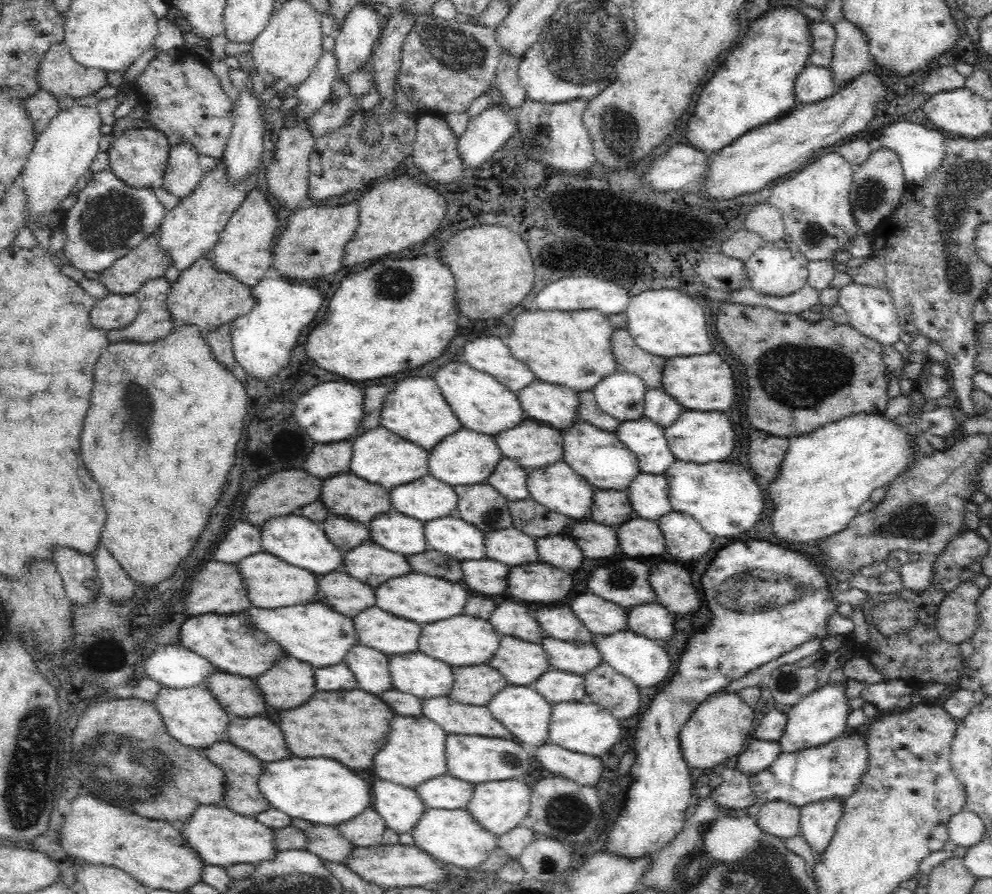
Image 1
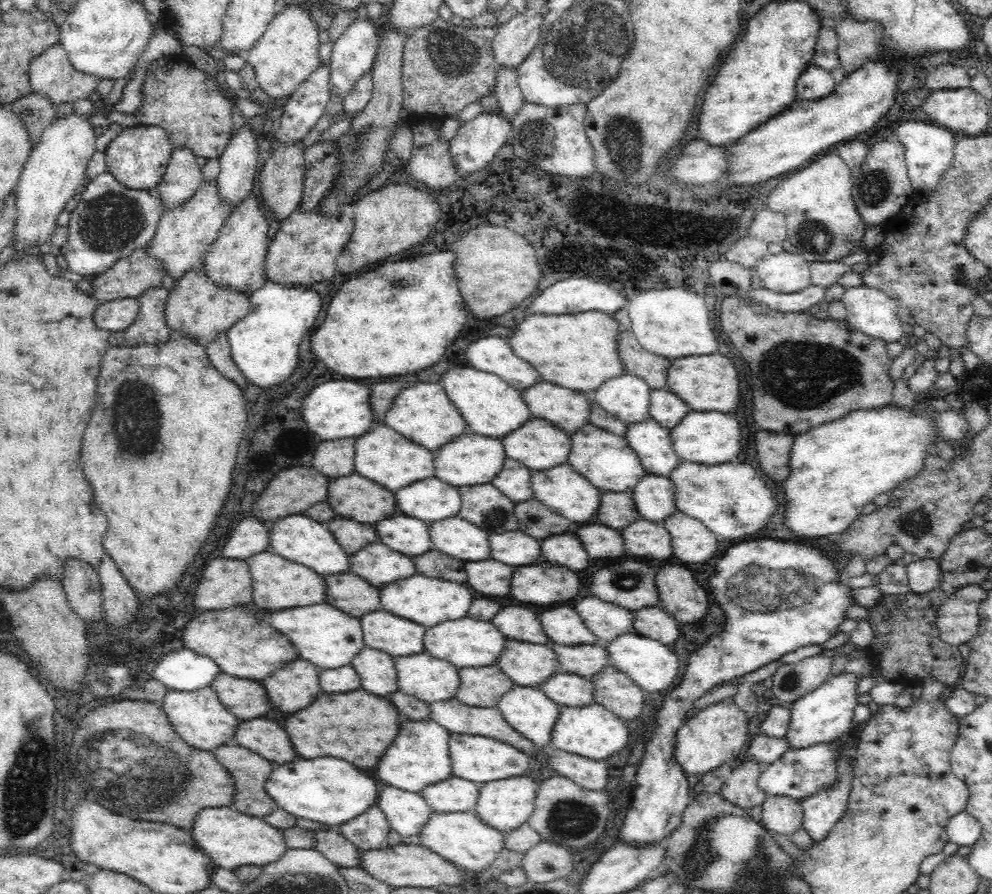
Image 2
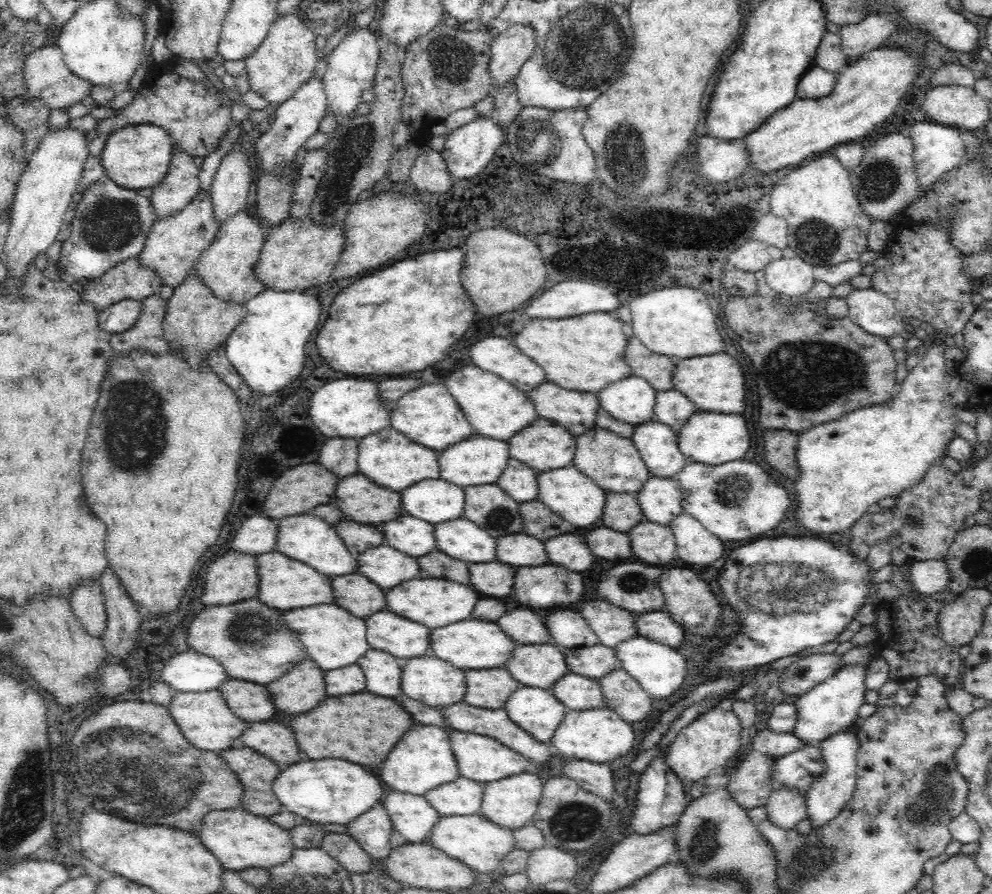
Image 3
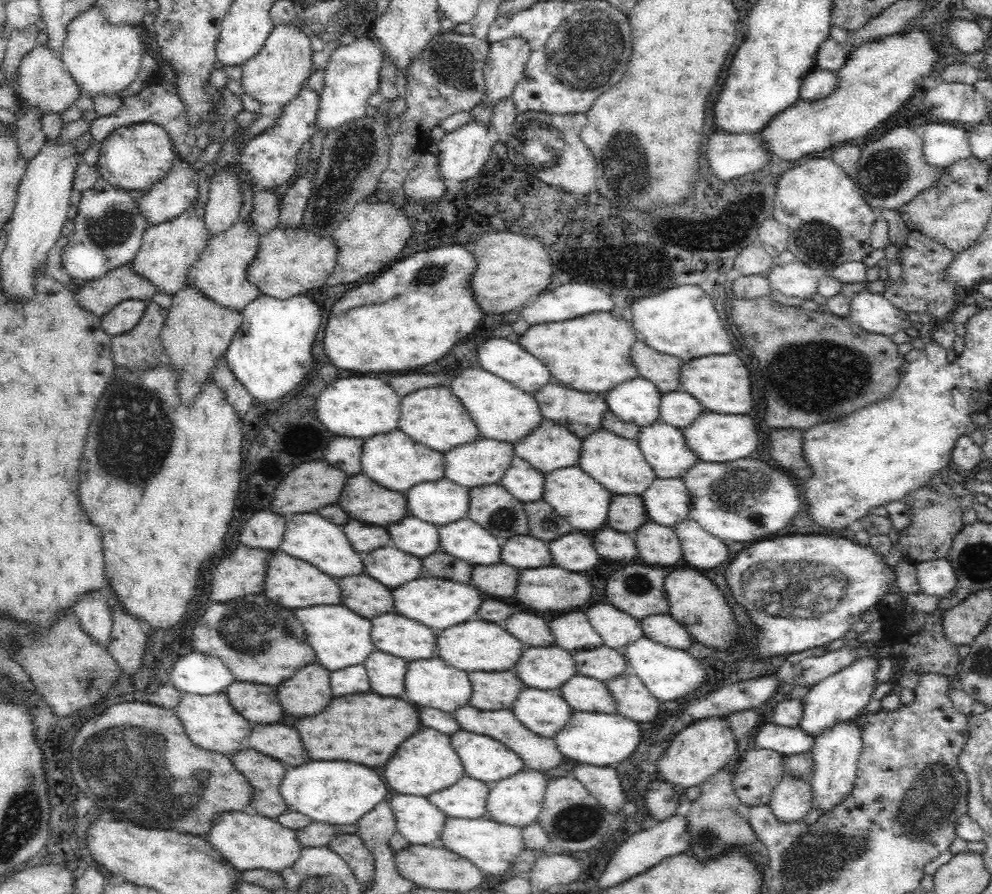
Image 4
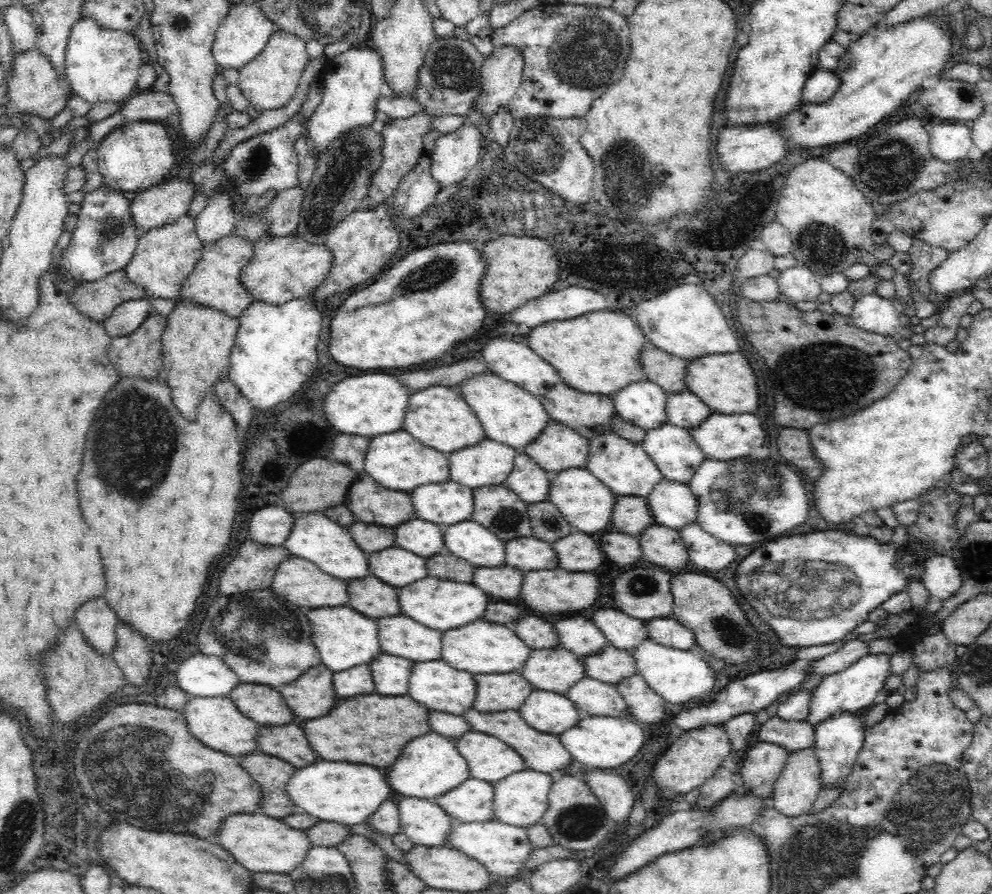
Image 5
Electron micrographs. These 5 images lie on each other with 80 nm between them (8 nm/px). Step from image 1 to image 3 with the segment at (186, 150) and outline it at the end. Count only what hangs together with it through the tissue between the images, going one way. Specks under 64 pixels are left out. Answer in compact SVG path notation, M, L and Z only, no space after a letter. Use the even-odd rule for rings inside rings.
M174 151L166 176L152 188L152 205L158 218L182 210L200 189L199 168L194 157L186 151Z

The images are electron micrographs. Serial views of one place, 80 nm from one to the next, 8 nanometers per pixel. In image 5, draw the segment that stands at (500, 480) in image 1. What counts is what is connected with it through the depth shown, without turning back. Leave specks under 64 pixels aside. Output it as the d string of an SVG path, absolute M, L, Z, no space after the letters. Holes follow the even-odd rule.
M518 452L513 460L510 474L503 482L522 502L534 504L547 500L549 474L542 470L533 460Z

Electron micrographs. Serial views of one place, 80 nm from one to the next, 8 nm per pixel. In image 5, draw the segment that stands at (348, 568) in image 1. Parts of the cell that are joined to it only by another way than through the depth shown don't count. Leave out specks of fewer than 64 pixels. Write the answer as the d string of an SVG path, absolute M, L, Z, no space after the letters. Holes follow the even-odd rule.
M384 548L368 554L368 572L395 589L412 584L427 574L426 558L402 548Z

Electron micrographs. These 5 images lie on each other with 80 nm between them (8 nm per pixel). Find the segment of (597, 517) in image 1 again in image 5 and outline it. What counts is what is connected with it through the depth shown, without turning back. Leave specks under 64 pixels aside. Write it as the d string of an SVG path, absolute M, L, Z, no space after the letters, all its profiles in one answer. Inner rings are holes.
M643 496L615 497L614 510L612 510L612 528L618 532L626 532L636 536L642 528L652 524L651 513Z

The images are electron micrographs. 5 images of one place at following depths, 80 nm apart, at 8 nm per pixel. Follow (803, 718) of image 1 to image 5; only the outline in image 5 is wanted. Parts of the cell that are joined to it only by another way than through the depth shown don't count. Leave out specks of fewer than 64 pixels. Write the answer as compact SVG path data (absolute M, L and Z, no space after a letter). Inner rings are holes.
M871 652L861 656L844 670L825 676L818 686L812 689L805 721L815 728L822 722L838 716L840 712L854 715L864 713L874 705L874 698L884 687L884 682L890 674L888 655Z

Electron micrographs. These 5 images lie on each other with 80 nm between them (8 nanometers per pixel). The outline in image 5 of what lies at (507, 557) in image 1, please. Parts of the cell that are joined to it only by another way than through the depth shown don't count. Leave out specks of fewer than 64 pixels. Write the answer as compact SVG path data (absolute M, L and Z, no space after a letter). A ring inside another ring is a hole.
M522 536L506 542L506 566L514 566L518 570L556 568L558 560L554 560L554 550L548 542L534 536Z

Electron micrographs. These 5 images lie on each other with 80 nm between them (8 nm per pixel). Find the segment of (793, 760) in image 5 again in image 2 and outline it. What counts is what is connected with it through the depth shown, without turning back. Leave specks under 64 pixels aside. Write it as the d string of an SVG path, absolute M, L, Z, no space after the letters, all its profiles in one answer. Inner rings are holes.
M770 796L761 805L760 829L766 829L774 836L786 838L802 829L802 804L784 796Z

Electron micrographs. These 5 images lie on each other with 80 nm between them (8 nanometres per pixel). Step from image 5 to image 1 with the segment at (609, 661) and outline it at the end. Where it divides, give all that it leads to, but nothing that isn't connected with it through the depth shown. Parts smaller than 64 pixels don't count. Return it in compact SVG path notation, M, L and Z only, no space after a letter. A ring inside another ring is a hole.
M544 636L539 643L546 653L549 666L570 674L584 676L590 669L602 663L598 651L588 641L563 641Z

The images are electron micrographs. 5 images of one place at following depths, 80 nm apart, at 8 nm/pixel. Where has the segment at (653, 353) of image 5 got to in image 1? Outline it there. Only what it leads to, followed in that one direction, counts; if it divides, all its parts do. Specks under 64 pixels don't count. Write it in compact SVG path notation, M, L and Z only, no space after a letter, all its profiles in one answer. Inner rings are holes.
M612 328L610 346L619 369L636 373L648 389L660 388L659 380L665 359L642 350L622 328Z

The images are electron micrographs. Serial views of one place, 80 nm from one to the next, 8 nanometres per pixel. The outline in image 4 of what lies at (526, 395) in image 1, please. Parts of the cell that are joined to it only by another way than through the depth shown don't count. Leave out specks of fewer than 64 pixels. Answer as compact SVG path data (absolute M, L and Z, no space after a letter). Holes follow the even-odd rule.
M553 381L545 384L532 395L540 409L542 419L548 419L566 427L580 439L585 439L586 436L600 430L602 416L604 416L604 412L608 411L602 394L578 392L562 385L558 386L558 383Z

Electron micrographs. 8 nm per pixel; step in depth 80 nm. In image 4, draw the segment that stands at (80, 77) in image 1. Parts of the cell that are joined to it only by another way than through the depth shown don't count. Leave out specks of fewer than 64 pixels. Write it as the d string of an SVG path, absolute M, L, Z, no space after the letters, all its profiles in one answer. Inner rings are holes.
M40 41L22 57L17 74L15 96L24 103L40 107L44 114L51 112L61 114L70 106L74 106L74 102L82 96L80 85L63 66L60 53L46 47L43 41Z

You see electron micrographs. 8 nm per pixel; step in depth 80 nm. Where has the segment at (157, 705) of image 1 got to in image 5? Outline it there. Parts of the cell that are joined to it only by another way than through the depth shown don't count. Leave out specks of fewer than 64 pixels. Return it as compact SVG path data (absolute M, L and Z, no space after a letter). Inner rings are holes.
M187 696L181 713L186 721L188 732L204 747L234 758L240 758L256 751L254 737L259 725L246 718L229 696Z

